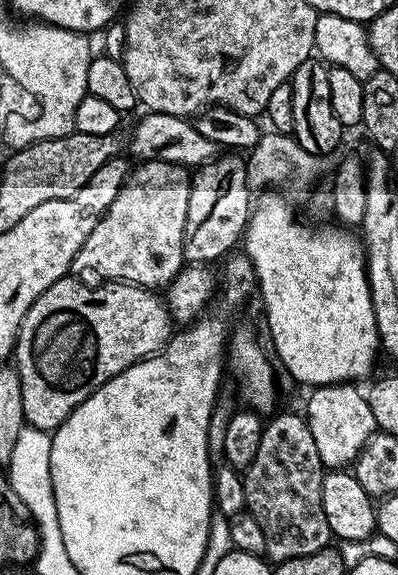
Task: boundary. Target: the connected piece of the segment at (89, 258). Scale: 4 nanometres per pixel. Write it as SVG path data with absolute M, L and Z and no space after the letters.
M146 160L139 166L141 168L133 167L131 169L128 179L124 181L124 184L118 190L114 202L110 202L110 206L104 211L104 217L100 219L98 226L94 226L94 230L90 234L90 238L86 238L82 250L78 250L78 254L72 263L71 271L76 274L84 274L80 272L93 272L94 275L100 276L96 278L99 278L104 282L138 284L141 288L160 290L171 284L172 279L175 278L180 272L180 269L185 267L186 264L184 259L184 227L186 226L186 210L190 206L190 190L192 189L192 182L189 169L185 168L182 164L171 164L170 162L162 162L161 160Z

